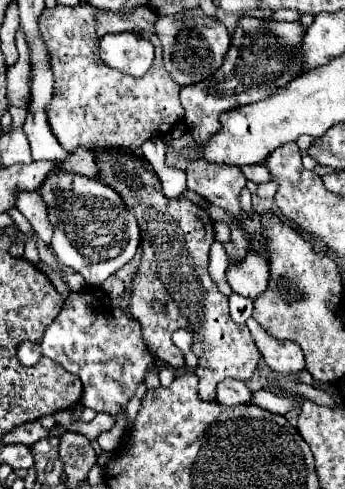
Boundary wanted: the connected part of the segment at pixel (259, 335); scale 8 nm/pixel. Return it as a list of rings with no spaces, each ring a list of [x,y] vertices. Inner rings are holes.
[[[249,319],[247,327],[249,327],[251,335],[255,337],[257,349],[261,351],[265,363],[271,369],[275,369],[279,373],[285,373],[285,375],[305,369],[303,351],[297,343],[267,337],[267,331],[263,331],[263,327],[259,327],[259,323],[255,323],[255,319]]]

